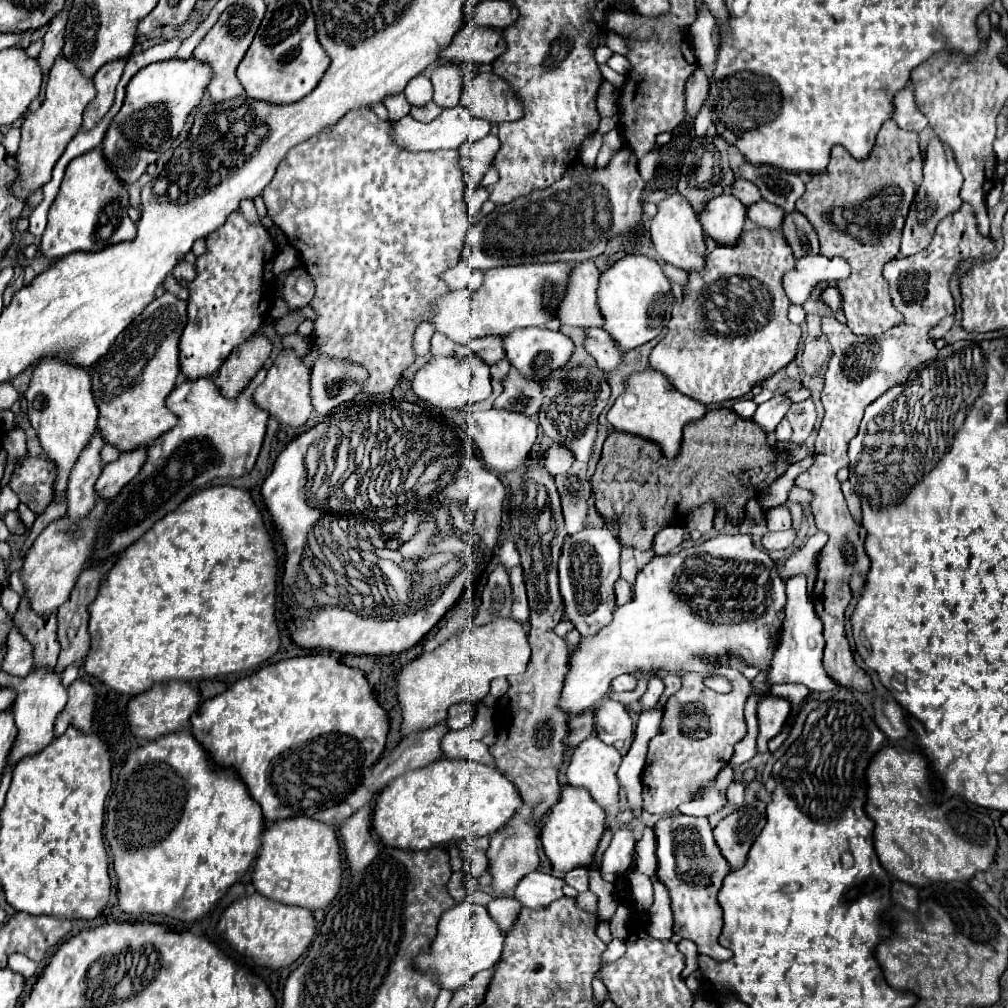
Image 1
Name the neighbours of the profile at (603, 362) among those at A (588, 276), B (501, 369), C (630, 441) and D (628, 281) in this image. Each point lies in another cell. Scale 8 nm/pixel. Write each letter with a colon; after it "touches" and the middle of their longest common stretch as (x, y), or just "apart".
A: touches (594, 327)
B: apart
C: apart
D: touches (613, 340)

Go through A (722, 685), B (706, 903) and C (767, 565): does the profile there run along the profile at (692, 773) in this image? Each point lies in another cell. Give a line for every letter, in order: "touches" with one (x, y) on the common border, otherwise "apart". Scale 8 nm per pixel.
A: touches (715, 690)
B: touches (669, 816)
C: touches (691, 671)

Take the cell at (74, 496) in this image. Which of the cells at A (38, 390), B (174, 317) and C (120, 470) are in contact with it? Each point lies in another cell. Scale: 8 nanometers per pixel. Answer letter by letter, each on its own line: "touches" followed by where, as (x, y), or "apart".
A: touches (77, 459)
B: touches (101, 434)
C: touches (96, 480)

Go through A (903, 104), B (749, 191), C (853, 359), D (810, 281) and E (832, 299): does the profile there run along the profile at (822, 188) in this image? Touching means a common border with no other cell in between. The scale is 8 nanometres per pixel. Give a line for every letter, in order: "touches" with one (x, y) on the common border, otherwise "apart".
A: touches (902, 128)
B: apart
C: touches (890, 299)
D: touches (842, 259)
E: touches (841, 306)

